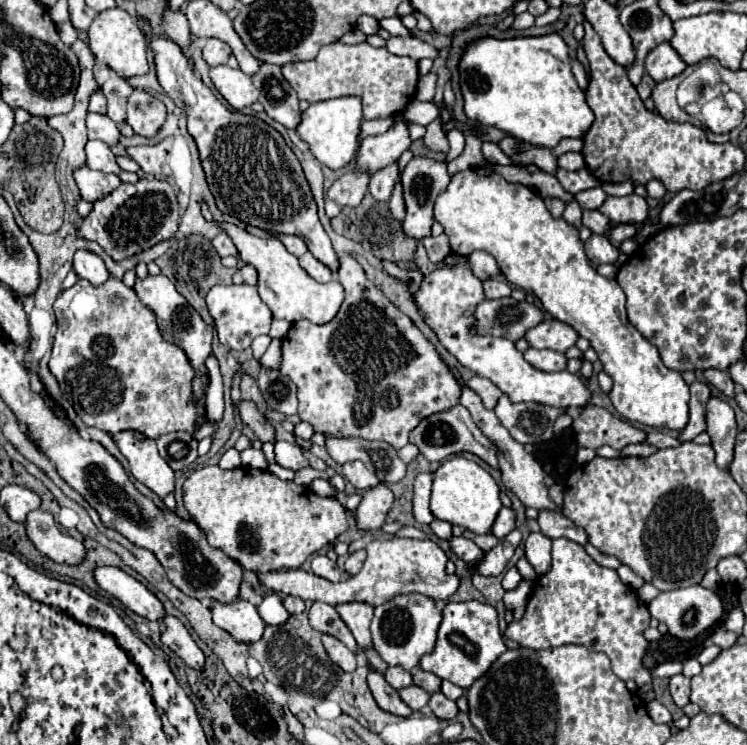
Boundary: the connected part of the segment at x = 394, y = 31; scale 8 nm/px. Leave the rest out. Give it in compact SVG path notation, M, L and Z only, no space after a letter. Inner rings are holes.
M382 18L380 26L388 30L392 36L408 36L410 30L400 22L400 18Z

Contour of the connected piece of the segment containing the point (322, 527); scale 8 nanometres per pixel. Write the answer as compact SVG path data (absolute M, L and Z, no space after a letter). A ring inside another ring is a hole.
M206 466L190 474L182 488L184 506L192 514L194 522L204 530L210 546L220 548L232 560L240 562L252 572L298 568L310 554L322 550L326 544L336 542L336 538L348 528L346 510L336 498L322 498L314 494L308 486L284 482L266 470L242 466L234 470L222 470L220 466Z

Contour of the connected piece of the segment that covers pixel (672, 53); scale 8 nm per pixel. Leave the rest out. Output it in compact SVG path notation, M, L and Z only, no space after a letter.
M664 42L646 56L644 68L654 78L654 82L662 82L682 74L686 68L686 62L676 54L676 50L668 42Z

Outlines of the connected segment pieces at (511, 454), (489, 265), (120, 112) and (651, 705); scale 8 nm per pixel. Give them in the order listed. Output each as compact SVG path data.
M454 374L454 378L456 378L456 382L460 384L460 404L464 406L464 408L468 408L468 412L472 414L472 420L476 422L476 426L480 428L480 432L484 434L484 436L488 436L492 442L494 442L494 446L496 446L496 456L498 456L498 466L500 466L500 472L502 472L502 482L504 482L504 486L510 490L510 492L514 492L518 498L520 498L520 502L524 504L524 506L532 506L532 508L536 508L536 510L556 510L556 506L550 502L550 498L548 498L548 490L546 490L546 486L544 486L544 482L542 482L542 476L544 476L544 470L542 470L542 466L534 460L534 456L532 454L528 454L526 450L524 450L524 446L520 444L520 442L516 442L510 434L508 434L508 430L504 430L504 426L500 426L500 420L496 418L496 414L494 414L494 410L488 410L482 402L480 402L480 398L476 398L476 394L472 394L472 390L468 390L468 386L464 384L464 380L462 380L462 376L460 374Z
M474 250L472 254L466 256L468 260L468 266L470 270L476 274L476 278L480 280L486 280L486 278L492 278L492 276L498 276L498 264L496 260L488 254L488 252L482 252L482 250Z
M110 72L110 78L102 86L102 92L108 100L108 112L106 114L116 124L126 122L126 102L128 102L128 96L132 94L132 90L134 88L116 72Z
M650 700L646 704L646 710L650 714L650 718L656 722L656 724L668 724L672 718L670 718L670 712L658 702L658 700Z

